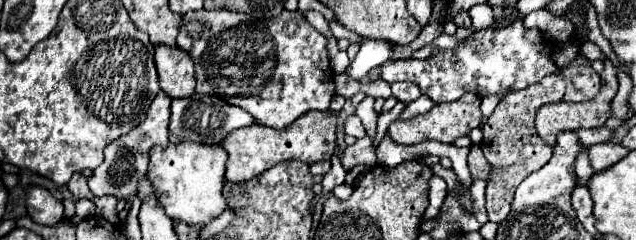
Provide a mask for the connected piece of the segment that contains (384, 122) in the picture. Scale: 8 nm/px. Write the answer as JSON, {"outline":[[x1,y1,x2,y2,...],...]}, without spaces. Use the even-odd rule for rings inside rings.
{"outline":[[398,101,391,111,379,115,377,120,377,136,373,141,373,146,375,148,380,144,381,140,383,139,383,136,388,131,391,122,399,118,401,112,404,110,405,107,405,103]]}

